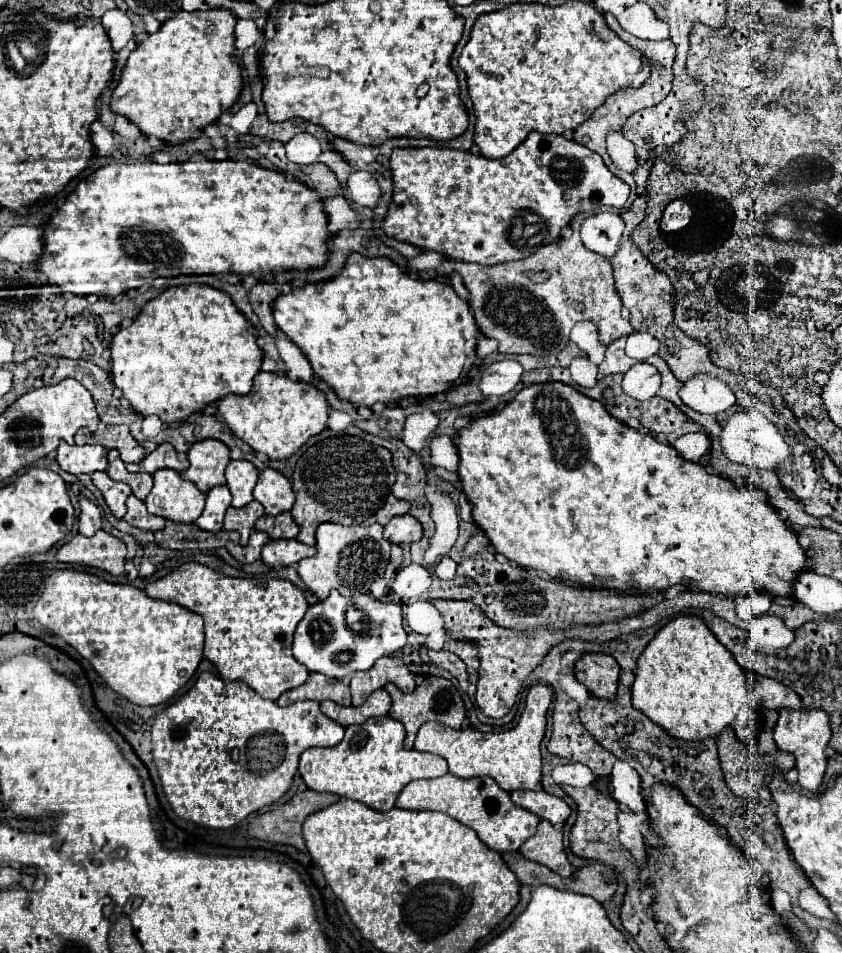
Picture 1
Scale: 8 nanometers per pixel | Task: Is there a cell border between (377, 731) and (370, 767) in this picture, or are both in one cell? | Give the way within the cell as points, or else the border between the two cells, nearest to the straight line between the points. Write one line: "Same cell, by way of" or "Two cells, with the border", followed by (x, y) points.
Same cell, by way of (376, 752)

